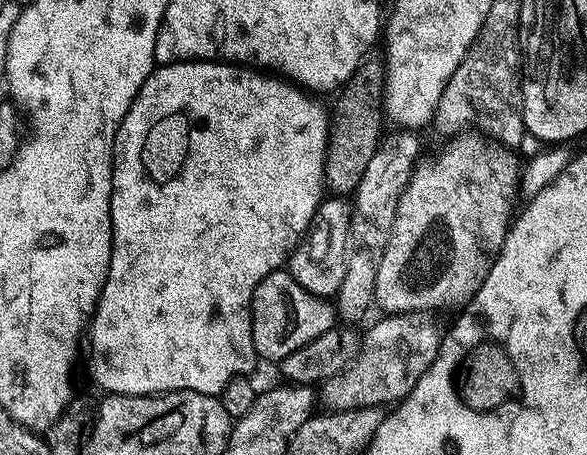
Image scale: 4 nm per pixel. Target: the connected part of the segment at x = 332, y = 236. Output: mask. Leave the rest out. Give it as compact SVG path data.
M329 195L315 211L313 222L297 248L289 254L287 271L304 289L320 297L336 298L343 287L343 275L347 275L349 258L349 228L353 218L353 206L344 196Z

